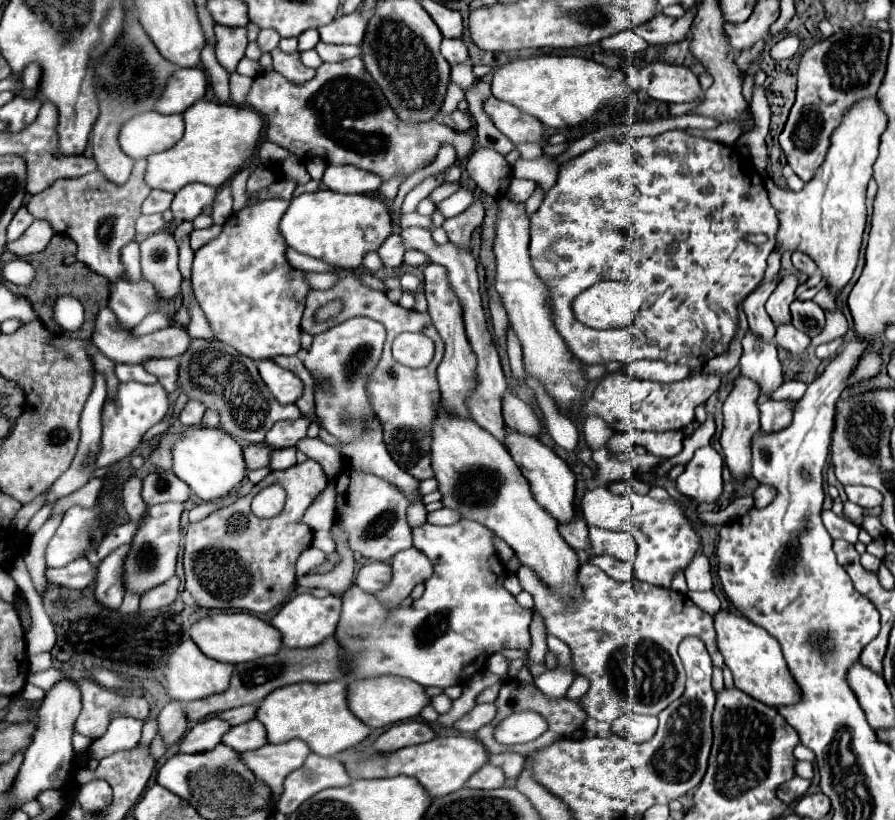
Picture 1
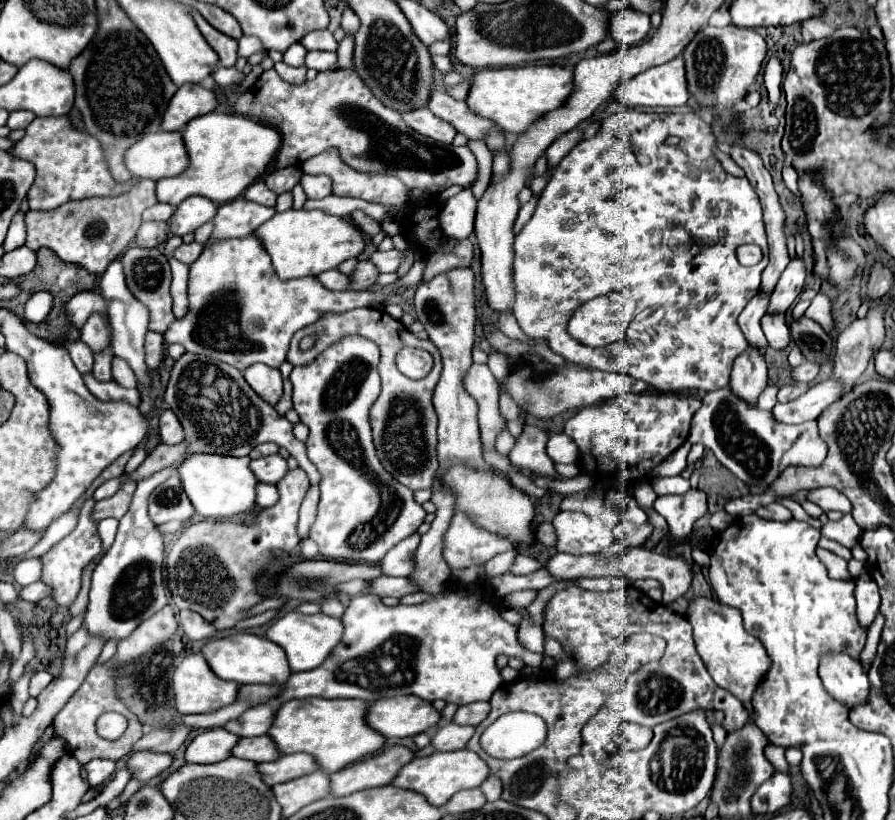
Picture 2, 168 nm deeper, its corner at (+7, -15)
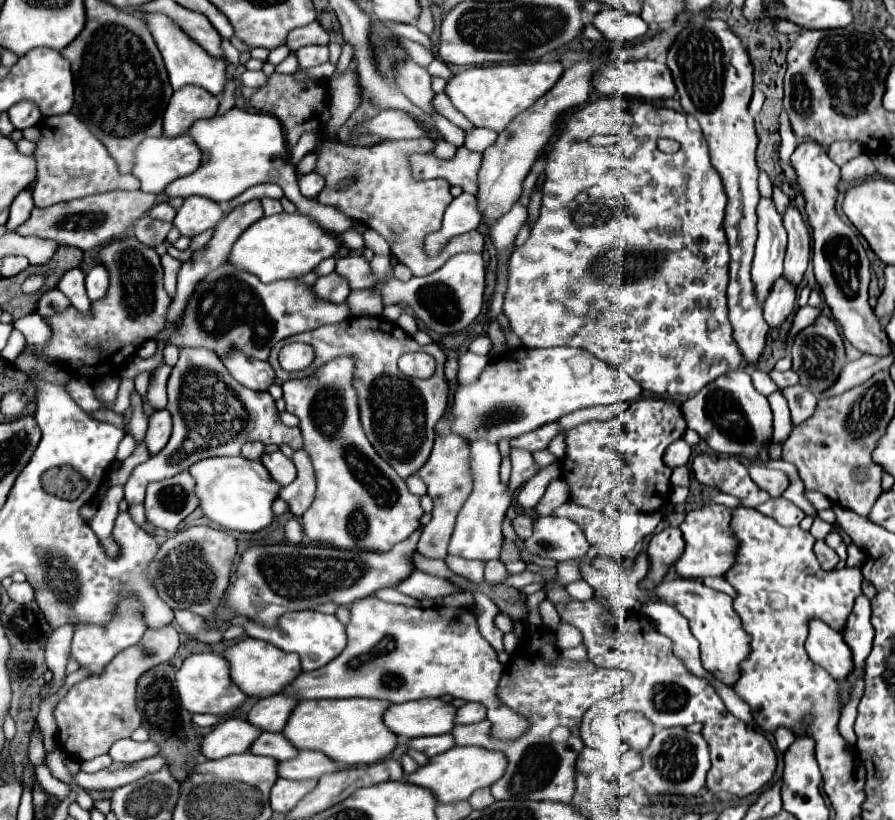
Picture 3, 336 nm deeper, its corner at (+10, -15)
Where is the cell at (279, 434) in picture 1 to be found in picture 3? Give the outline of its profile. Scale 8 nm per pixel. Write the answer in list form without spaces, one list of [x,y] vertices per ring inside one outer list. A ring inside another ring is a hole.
[[[258,441],[246,443],[242,447],[242,457],[246,457],[246,459],[260,459],[262,453],[264,453],[264,443],[258,443]]]

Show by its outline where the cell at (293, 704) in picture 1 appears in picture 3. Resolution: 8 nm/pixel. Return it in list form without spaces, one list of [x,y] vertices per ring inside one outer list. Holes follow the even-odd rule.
[[[322,699],[322,703],[302,701],[290,713],[282,735],[296,749],[320,751],[340,767],[378,763],[396,747],[398,739],[382,721],[382,713],[388,705],[390,703],[382,703],[380,699]]]

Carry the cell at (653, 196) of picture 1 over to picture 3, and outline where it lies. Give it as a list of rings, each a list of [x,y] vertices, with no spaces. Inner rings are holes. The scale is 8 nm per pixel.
[[[622,95],[602,97],[592,101],[590,105],[570,113],[564,117],[560,125],[560,137],[556,139],[552,151],[548,153],[548,163],[544,171],[542,185],[542,205],[540,215],[530,231],[530,237],[522,247],[516,247],[510,265],[508,265],[508,281],[504,293],[504,315],[510,321],[512,331],[522,339],[526,347],[582,347],[596,355],[600,361],[608,363],[614,369],[628,373],[634,381],[642,385],[644,391],[672,397],[672,395],[692,395],[702,387],[740,367],[742,355],[732,339],[732,325],[728,321],[726,311],[726,287],[728,287],[728,269],[730,269],[730,253],[728,253],[728,237],[724,231],[724,213],[728,195],[724,191],[724,183],[714,171],[710,161],[708,143],[702,131],[692,131],[688,127],[686,115],[674,109],[656,107],[650,103],[642,103],[636,99],[622,99]],[[592,135],[616,135],[618,143],[610,147],[592,147],[588,137]],[[660,137],[680,141],[680,149],[672,155],[662,153],[656,147]]]

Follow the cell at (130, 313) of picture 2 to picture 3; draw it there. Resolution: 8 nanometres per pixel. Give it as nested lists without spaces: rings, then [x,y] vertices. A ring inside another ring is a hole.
[[[94,265],[86,275],[86,291],[92,301],[100,301],[106,297],[110,287],[110,273],[102,265]]]

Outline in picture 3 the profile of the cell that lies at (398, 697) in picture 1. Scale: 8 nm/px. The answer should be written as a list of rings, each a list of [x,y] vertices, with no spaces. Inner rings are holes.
[[[442,699],[406,701],[390,705],[384,713],[386,727],[398,737],[426,737],[452,731],[456,709]]]

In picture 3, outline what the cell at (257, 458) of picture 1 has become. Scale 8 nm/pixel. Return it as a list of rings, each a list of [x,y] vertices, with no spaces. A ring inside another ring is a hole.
[[[282,451],[262,455],[260,461],[262,461],[262,465],[268,469],[268,473],[272,475],[272,479],[278,485],[288,485],[288,483],[292,483],[296,479],[296,467]]]

